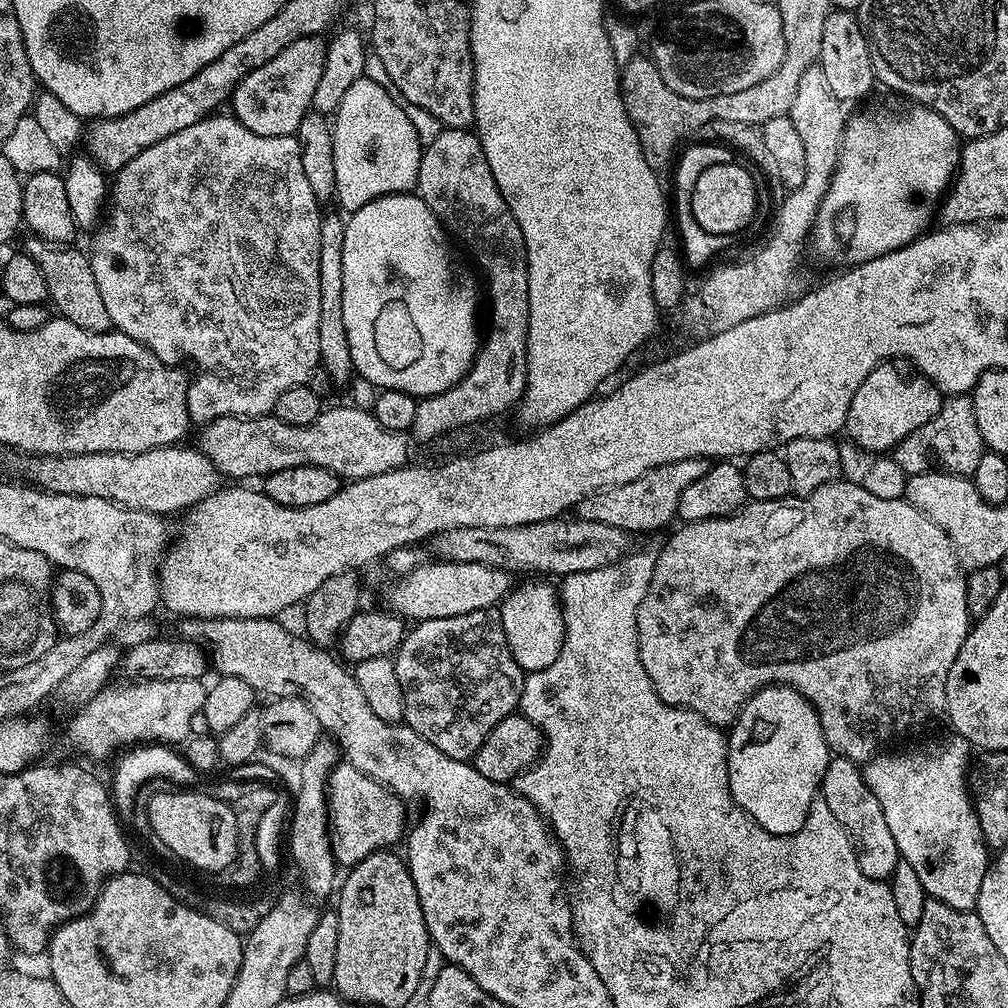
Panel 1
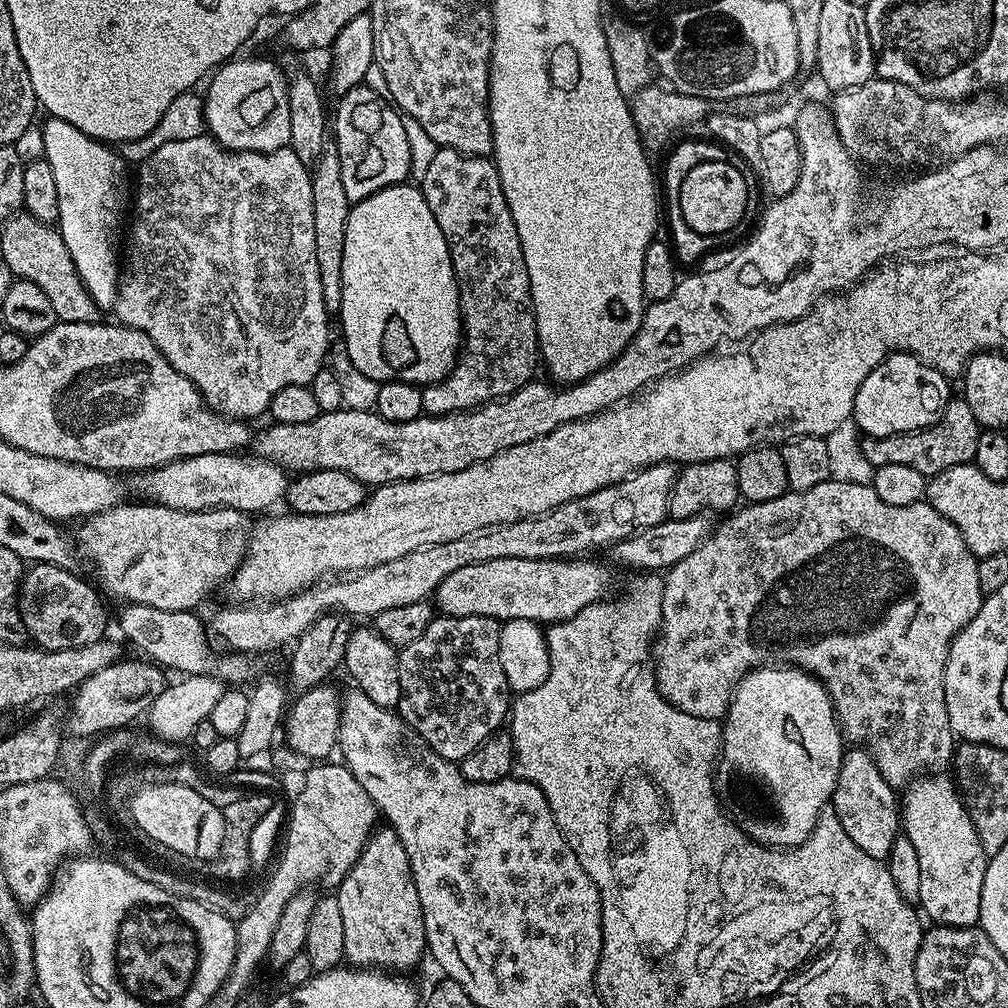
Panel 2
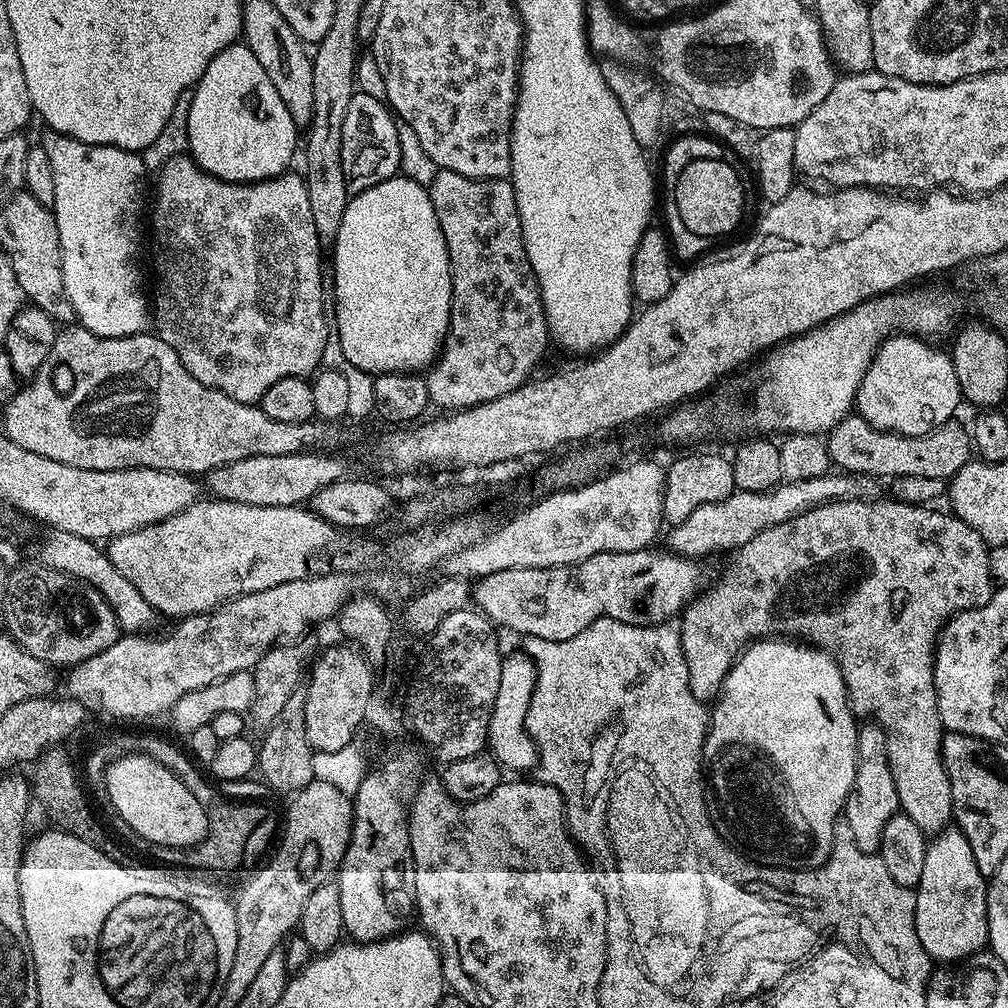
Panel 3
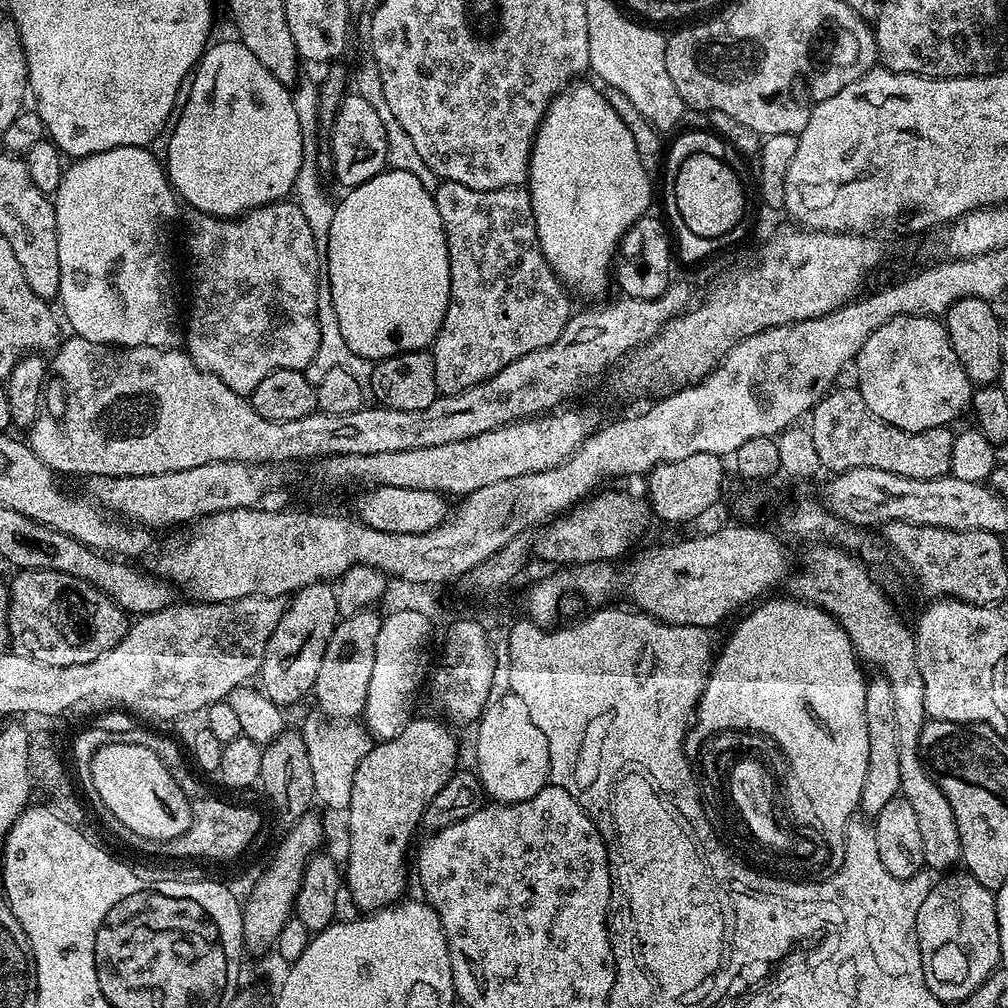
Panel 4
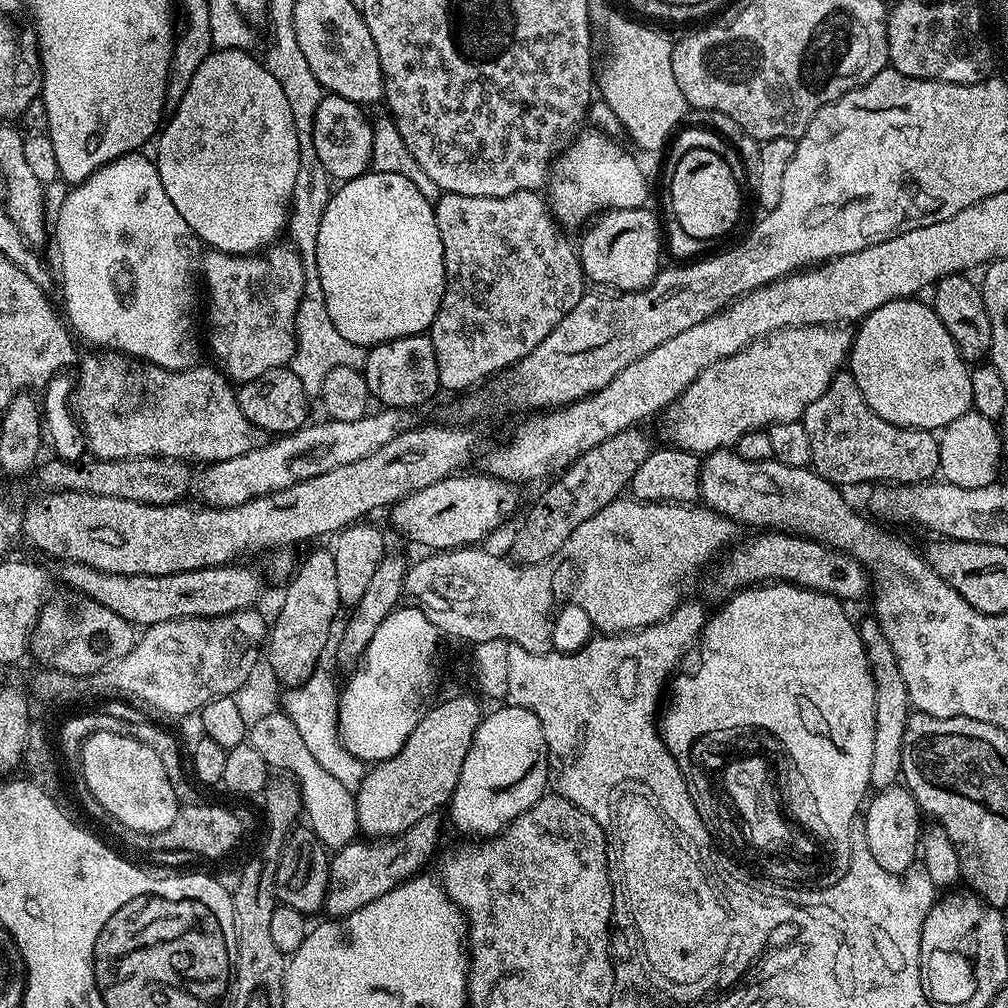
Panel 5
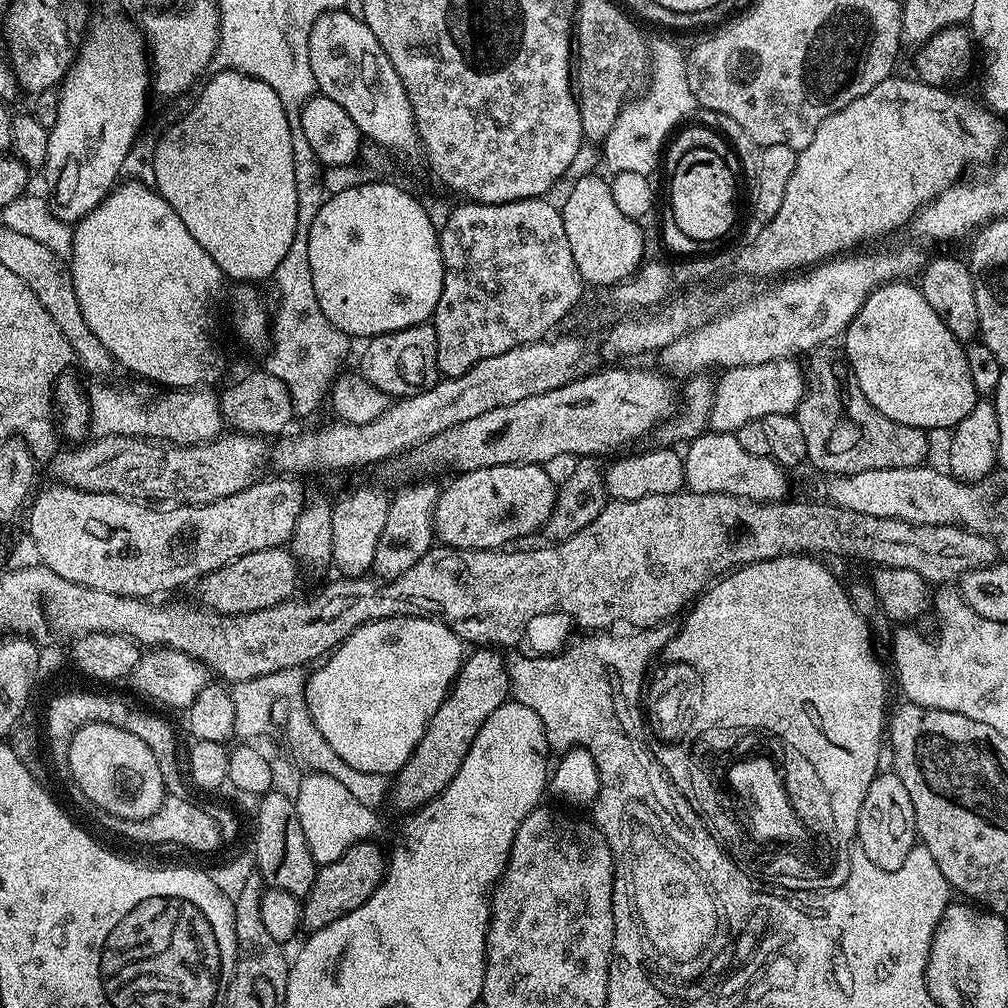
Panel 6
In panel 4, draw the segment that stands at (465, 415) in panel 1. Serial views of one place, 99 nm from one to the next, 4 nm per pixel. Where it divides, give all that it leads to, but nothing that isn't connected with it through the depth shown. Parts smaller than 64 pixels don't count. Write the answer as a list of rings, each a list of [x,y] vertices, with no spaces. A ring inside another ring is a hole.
[[[446,180],[436,187],[434,195],[438,206],[438,214],[442,217],[442,226],[444,227],[446,246],[448,247],[450,300],[442,326],[438,330],[436,339],[430,345],[430,351],[434,358],[436,391],[439,395],[445,396],[446,394],[458,394],[470,386],[478,386],[478,382],[486,382],[486,378],[498,374],[498,370],[502,370],[502,366],[510,366],[510,362],[522,358],[522,354],[530,354],[530,350],[542,350],[542,346],[550,346],[550,342],[554,342],[554,338],[558,338],[562,334],[566,322],[574,314],[574,307],[572,308],[571,302],[568,301],[568,296],[570,297],[569,289],[561,284],[560,279],[554,274],[554,270],[548,265],[540,249],[538,234],[534,226],[534,212],[527,187],[503,188],[502,190],[470,190],[470,186],[462,186],[462,182]]]

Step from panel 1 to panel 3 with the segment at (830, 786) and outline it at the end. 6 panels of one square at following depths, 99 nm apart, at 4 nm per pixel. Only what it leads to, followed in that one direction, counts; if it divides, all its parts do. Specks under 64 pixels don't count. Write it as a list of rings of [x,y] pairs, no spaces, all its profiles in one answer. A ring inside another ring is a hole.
[[[875,722],[859,725],[856,734],[856,773],[854,786],[844,803],[843,823],[848,823],[847,835],[856,843],[858,850],[879,853],[882,832],[886,822],[900,812],[898,790],[894,790],[894,774],[888,761],[888,739],[882,726]]]

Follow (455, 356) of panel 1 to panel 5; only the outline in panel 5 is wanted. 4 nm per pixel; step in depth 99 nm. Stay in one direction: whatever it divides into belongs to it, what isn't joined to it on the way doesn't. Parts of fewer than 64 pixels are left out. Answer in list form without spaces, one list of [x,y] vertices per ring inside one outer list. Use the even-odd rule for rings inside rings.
[[[369,170],[363,176],[343,181],[333,191],[332,197],[328,199],[326,214],[322,214],[322,226],[318,226],[316,265],[318,266],[318,278],[322,282],[322,294],[326,298],[326,314],[330,314],[330,322],[334,322],[338,334],[342,334],[342,338],[346,338],[346,342],[354,342],[367,350],[373,344],[385,344],[398,338],[427,333],[438,314],[438,306],[442,302],[444,293],[444,255],[442,254],[442,242],[438,234],[438,222],[433,201],[422,198],[418,186],[414,186],[414,182],[410,182],[410,178],[402,178],[402,174]]]

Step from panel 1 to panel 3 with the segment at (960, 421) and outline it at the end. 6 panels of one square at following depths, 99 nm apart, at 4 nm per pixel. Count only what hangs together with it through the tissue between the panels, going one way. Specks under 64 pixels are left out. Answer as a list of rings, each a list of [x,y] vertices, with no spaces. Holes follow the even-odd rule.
[[[849,414],[827,433],[828,458],[837,469],[845,473],[857,473],[875,478],[912,475],[919,478],[942,479],[947,482],[974,456],[974,445],[969,429],[965,425],[963,428],[958,421],[956,418],[950,419],[932,432],[921,436],[903,436],[897,432],[878,430],[870,426],[866,418],[858,414]]]

